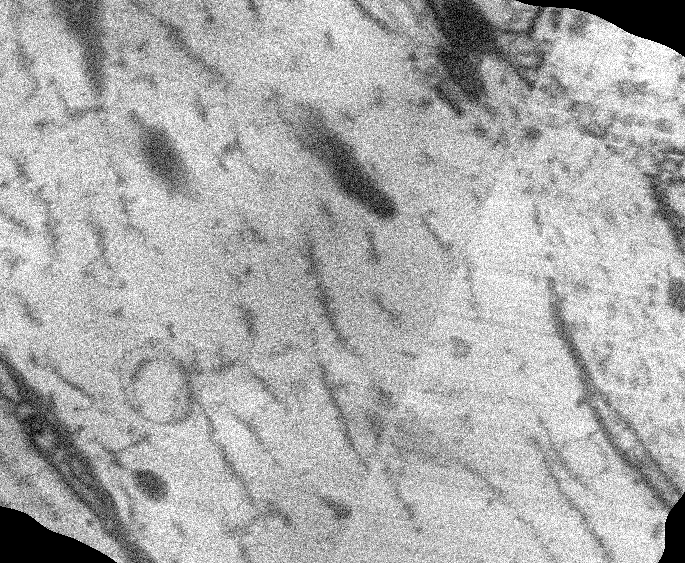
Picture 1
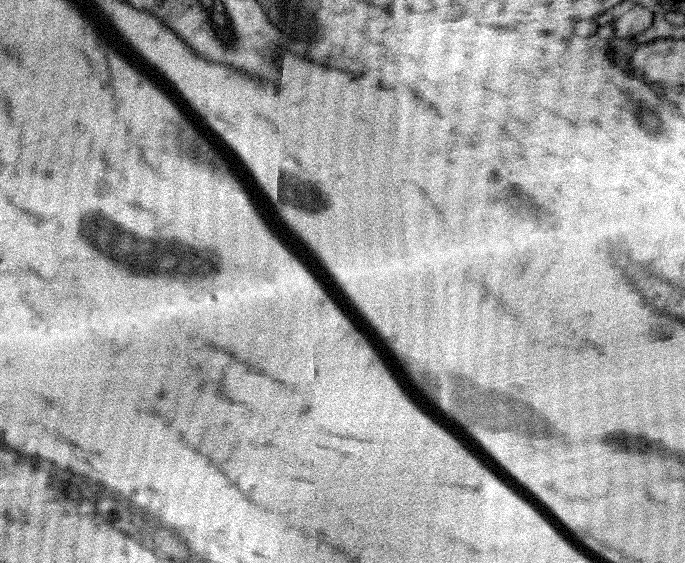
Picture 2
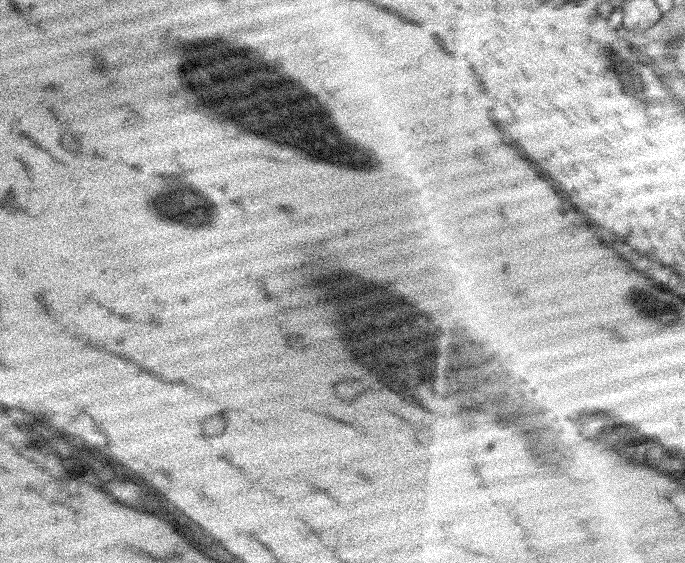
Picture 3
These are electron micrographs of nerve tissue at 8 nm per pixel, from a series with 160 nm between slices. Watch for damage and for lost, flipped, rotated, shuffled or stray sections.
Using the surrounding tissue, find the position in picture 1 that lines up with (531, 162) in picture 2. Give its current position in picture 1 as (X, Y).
(569, 268)

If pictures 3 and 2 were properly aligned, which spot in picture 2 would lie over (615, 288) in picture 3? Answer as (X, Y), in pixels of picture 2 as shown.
(621, 316)

